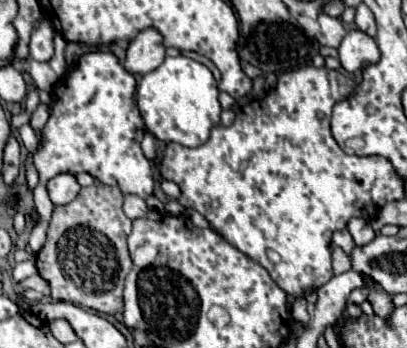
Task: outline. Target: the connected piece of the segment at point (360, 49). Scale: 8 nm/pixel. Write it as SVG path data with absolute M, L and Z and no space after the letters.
M351 30L339 46L339 60L347 72L357 72L379 60L379 48L365 32Z

